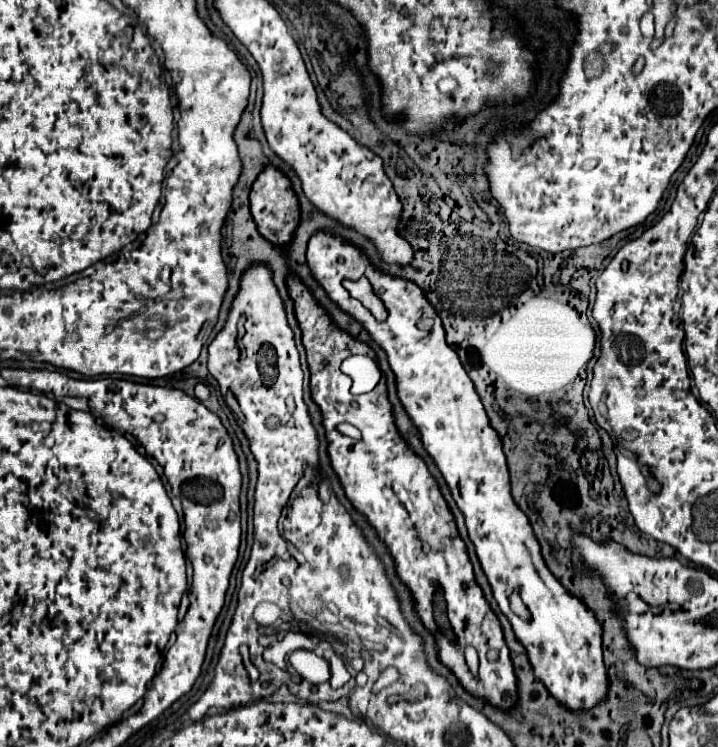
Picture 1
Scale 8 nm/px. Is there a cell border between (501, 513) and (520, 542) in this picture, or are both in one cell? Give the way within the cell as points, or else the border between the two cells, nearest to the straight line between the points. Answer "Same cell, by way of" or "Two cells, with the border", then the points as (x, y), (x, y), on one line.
Same cell, by way of (509, 529)

